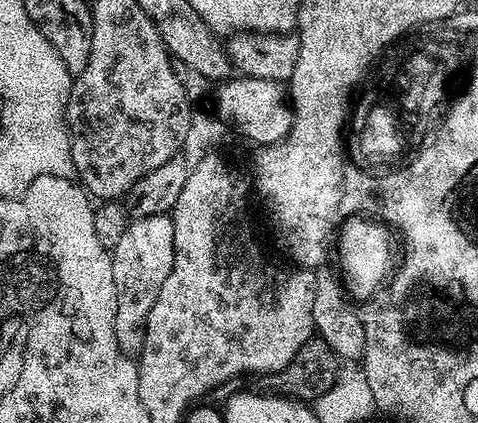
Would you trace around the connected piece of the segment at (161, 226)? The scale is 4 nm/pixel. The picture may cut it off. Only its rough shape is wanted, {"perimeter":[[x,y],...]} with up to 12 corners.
{"perimeter":[[170,215],[128,223],[110,249],[117,304],[143,316],[173,266]]}

